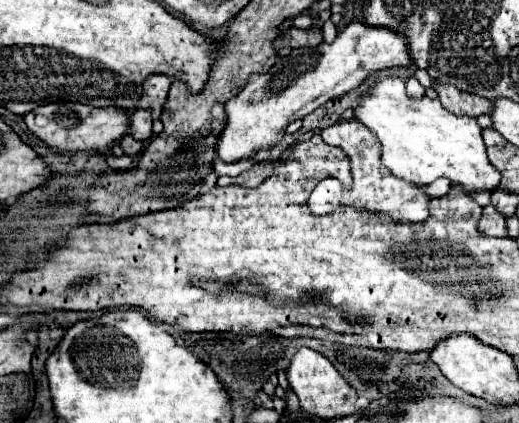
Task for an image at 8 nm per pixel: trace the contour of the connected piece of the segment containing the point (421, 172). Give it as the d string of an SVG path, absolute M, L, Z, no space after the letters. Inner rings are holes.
M383 76L373 84L365 84L363 92L359 106L355 108L355 118L377 134L383 152L381 160L397 178L427 186L445 176L451 182L465 186L467 192L493 192L499 188L501 172L487 158L477 118L447 112L439 98L409 98L405 82L395 76Z

